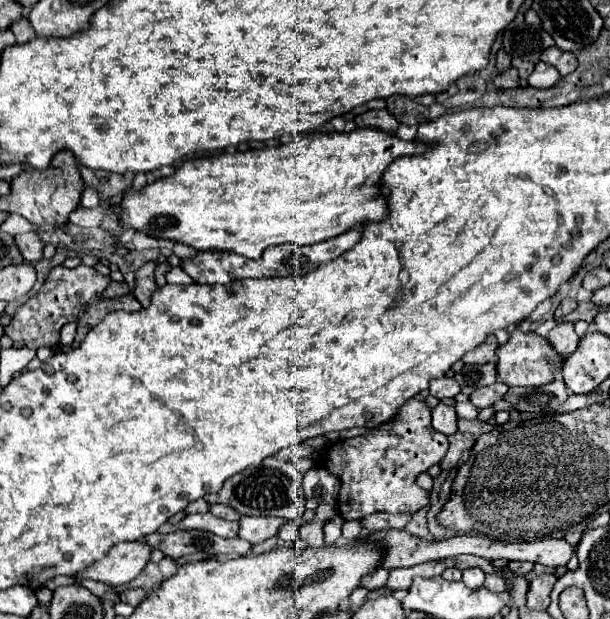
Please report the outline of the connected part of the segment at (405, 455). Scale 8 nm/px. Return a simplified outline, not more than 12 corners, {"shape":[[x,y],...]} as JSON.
{"shape":[[411,398],[397,416],[333,444],[345,520],[417,512],[417,476],[449,450],[431,410]]}

